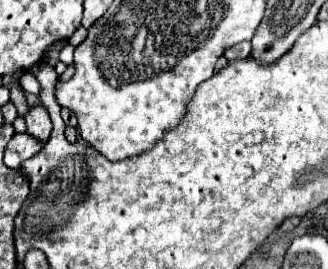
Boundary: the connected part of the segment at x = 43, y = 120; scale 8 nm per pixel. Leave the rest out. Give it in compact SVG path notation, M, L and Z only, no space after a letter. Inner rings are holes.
M36 104L28 110L28 114L24 116L26 120L26 126L28 126L28 134L40 138L40 140L48 140L50 132L52 132L52 120L50 120L50 114L46 110L46 106L42 104Z

